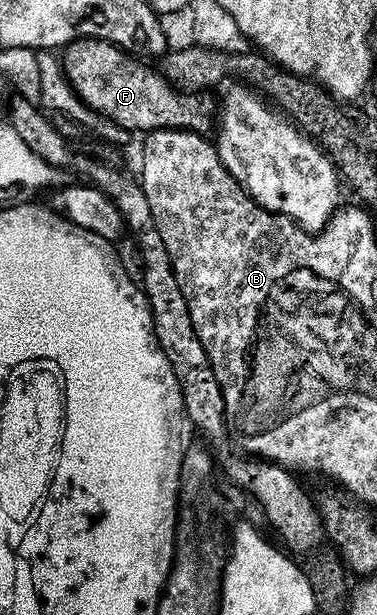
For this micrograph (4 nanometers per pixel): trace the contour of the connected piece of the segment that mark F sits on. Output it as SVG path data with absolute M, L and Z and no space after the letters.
M76 40L67 45L61 56L62 68L66 72L67 80L76 94L97 114L112 120L117 126L124 127L136 134L150 134L152 132L196 132L199 136L214 133L217 128L217 104L211 100L203 100L199 94L184 94L167 79L162 71L143 69L136 57L110 44L108 40Z

